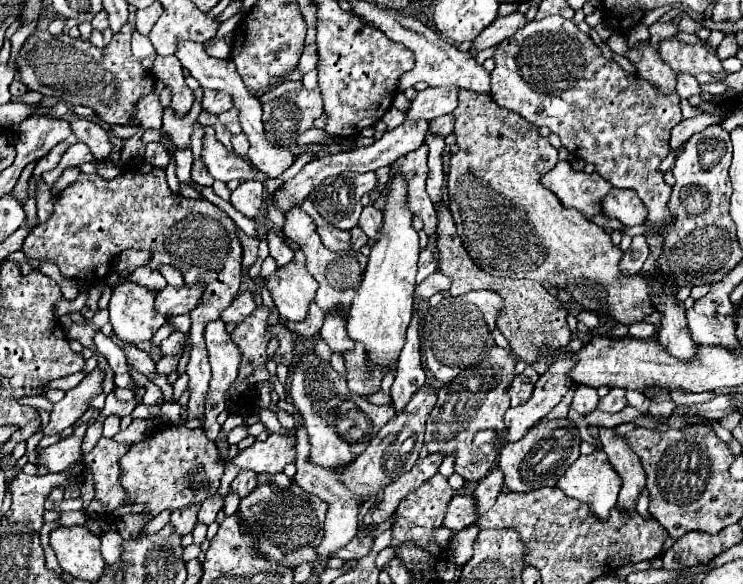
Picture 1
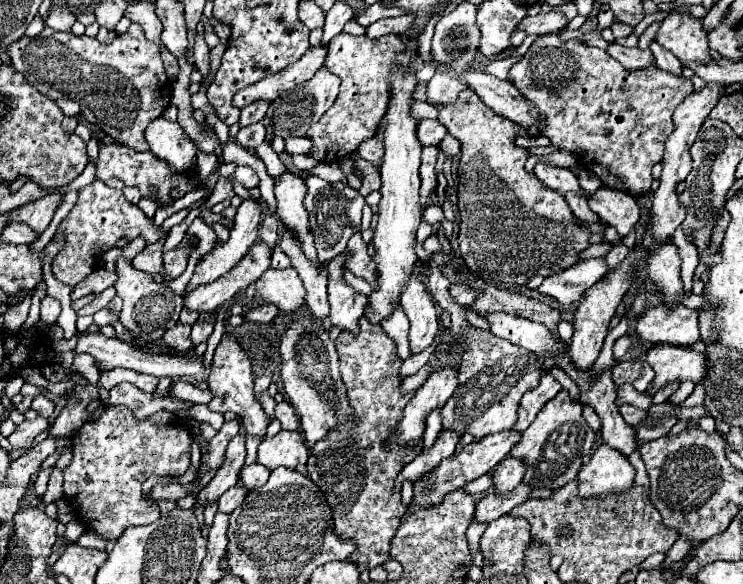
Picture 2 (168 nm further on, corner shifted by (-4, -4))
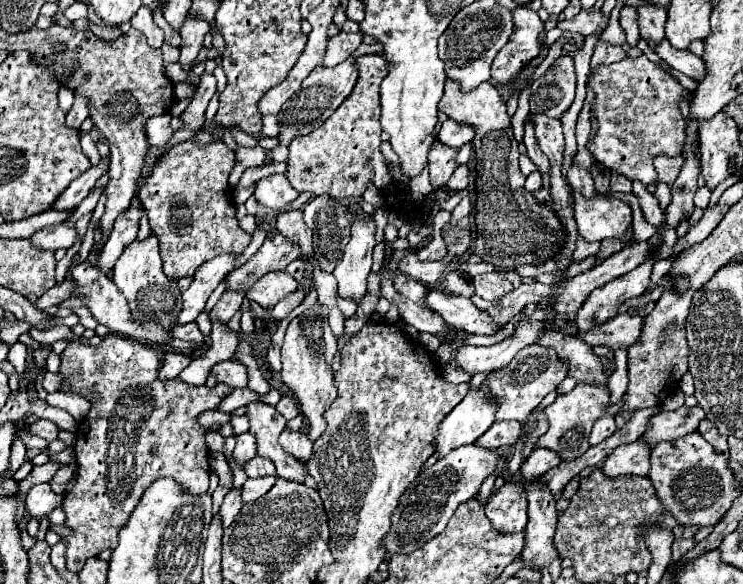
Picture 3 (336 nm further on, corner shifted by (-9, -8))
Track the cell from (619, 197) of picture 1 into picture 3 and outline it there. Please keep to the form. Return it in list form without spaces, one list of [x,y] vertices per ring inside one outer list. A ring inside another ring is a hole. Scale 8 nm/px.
[[[575,191],[575,219],[579,235],[585,241],[623,237],[631,223],[631,207],[617,197],[605,197],[601,193],[585,197]]]

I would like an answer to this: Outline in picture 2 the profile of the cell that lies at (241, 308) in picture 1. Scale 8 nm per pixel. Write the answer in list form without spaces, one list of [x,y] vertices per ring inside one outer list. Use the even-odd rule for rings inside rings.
[[[260,305],[260,307],[252,307],[244,313],[246,321],[254,321],[254,323],[270,323],[276,317],[278,309],[272,305]]]

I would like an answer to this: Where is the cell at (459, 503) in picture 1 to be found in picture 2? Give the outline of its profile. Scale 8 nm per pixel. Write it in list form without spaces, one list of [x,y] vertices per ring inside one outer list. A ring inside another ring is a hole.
[[[520,483],[514,491],[510,491],[504,497],[498,497],[494,493],[488,493],[486,497],[482,497],[476,503],[476,511],[472,521],[480,521],[480,523],[490,523],[494,519],[498,519],[500,515],[506,515],[508,511],[512,511],[512,507],[516,507],[518,503],[522,503],[524,499],[528,499],[528,493],[532,491],[532,487],[528,487],[526,483]]]

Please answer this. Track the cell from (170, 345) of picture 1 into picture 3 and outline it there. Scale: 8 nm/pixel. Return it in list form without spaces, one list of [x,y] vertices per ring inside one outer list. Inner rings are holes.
[[[187,323],[187,325],[181,325],[181,327],[173,327],[173,335],[177,339],[183,339],[183,341],[195,341],[195,343],[203,343],[205,341],[205,337],[199,331],[197,323]]]

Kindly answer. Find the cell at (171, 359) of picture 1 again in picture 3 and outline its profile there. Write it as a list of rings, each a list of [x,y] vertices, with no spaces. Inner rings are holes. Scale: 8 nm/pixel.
[[[225,291],[225,293],[221,295],[221,299],[217,301],[217,305],[211,309],[209,315],[221,317],[221,319],[225,319],[225,321],[231,319],[233,313],[235,313],[237,309],[241,309],[243,297],[245,297],[243,291]]]

